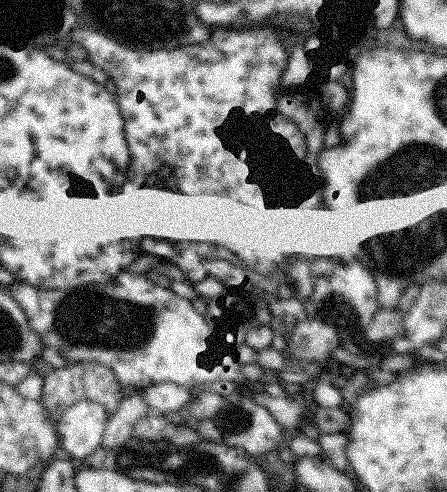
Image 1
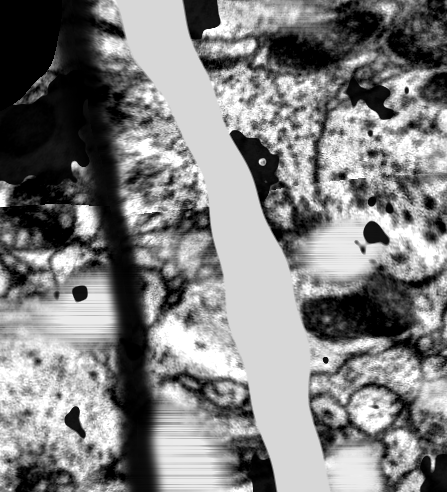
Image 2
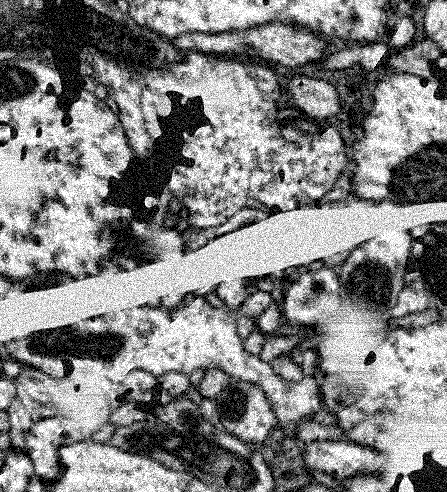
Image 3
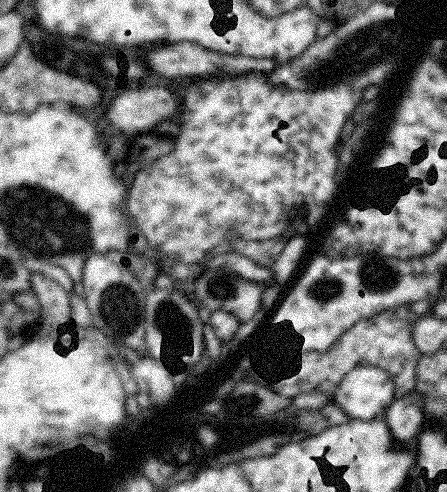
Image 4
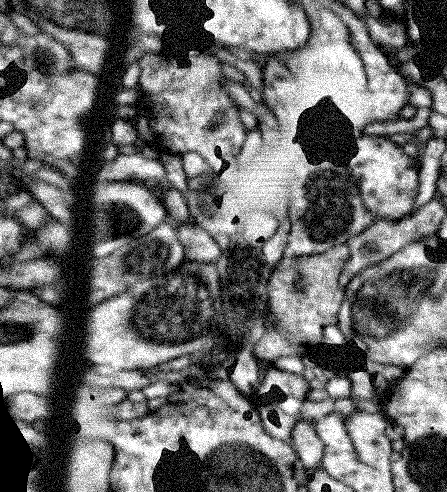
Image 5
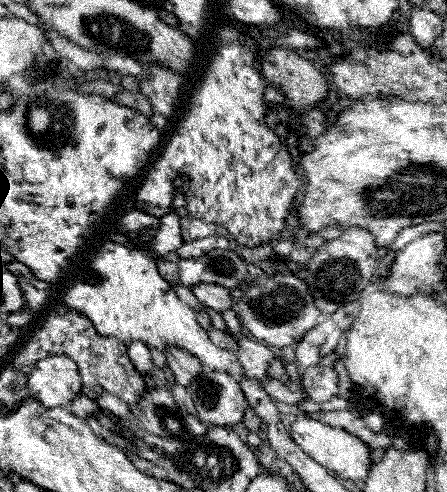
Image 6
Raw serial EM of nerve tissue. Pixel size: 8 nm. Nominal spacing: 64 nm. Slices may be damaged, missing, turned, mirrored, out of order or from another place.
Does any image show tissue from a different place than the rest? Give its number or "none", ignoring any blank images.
5

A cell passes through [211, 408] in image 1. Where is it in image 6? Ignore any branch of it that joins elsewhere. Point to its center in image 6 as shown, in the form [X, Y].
[182, 366]

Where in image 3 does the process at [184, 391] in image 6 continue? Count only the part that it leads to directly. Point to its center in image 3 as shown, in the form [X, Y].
[209, 412]

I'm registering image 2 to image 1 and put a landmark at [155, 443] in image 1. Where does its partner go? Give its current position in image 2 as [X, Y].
[246, 441]

